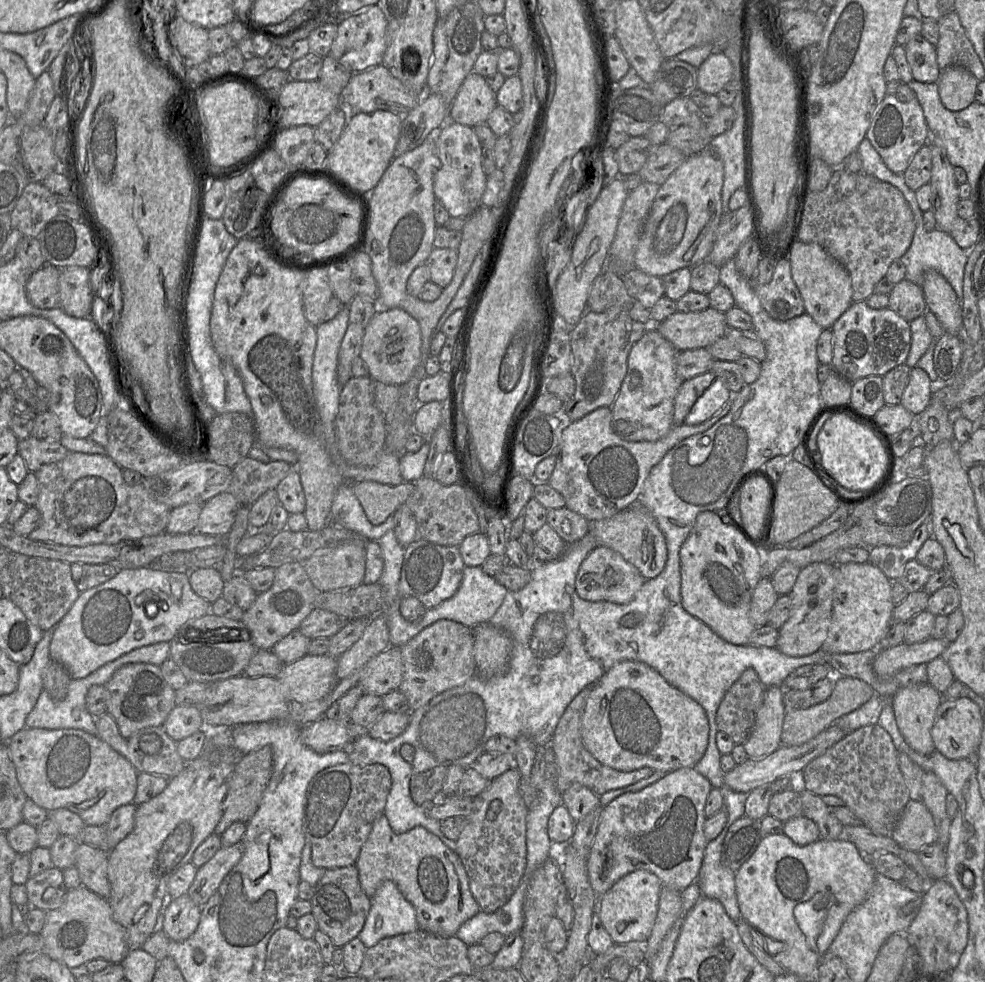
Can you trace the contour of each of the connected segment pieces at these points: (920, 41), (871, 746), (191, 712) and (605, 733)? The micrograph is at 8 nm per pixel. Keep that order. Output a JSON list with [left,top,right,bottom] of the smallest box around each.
[[904,35,942,83],[797,723,910,837],[162,705,205,742],[581,661,709,772]]

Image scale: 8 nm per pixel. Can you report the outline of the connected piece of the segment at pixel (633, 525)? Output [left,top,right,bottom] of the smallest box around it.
[588,503,666,580]

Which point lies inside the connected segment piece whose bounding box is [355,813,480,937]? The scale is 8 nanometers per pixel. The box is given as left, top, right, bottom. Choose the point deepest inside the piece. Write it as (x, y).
(431, 877)

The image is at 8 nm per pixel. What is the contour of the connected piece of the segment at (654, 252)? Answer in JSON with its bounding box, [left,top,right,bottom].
[634,148,723,277]

